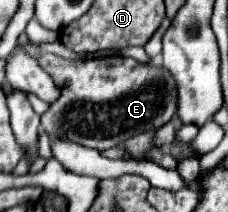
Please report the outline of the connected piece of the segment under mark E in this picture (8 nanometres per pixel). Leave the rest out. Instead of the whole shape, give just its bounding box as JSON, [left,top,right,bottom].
[38,54,176,152]

